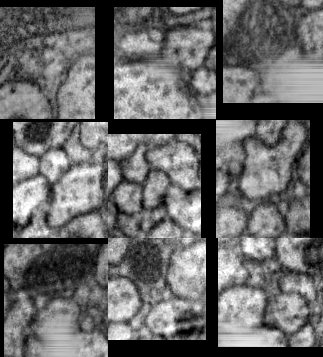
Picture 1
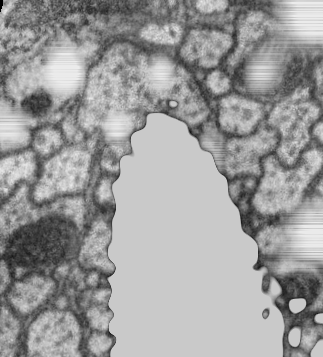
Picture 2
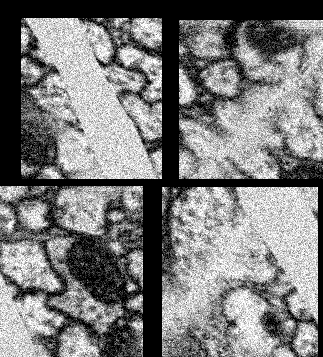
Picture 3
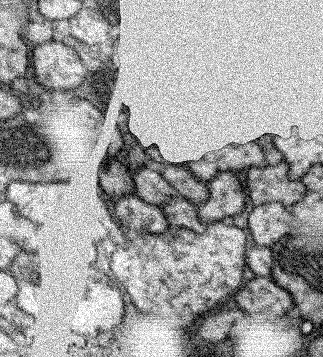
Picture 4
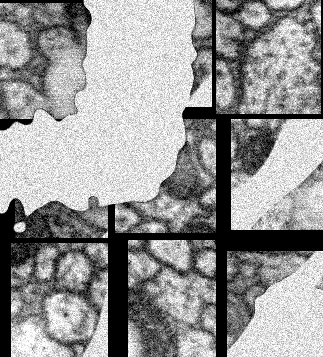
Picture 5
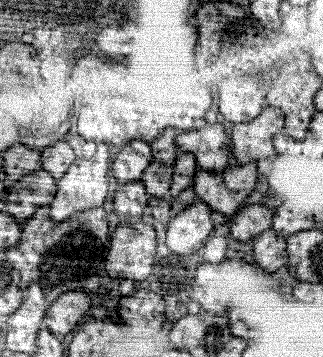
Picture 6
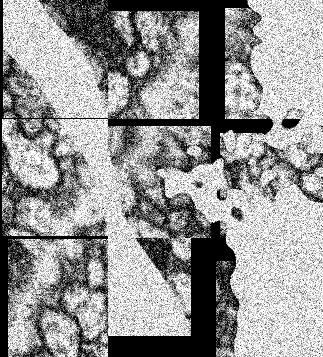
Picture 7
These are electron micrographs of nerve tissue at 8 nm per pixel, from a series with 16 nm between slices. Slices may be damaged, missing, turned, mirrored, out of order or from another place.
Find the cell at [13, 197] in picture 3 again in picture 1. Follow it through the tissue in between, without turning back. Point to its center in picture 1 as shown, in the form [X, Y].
[128, 196]

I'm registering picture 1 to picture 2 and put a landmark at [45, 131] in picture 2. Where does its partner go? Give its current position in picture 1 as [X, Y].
[51, 155]

